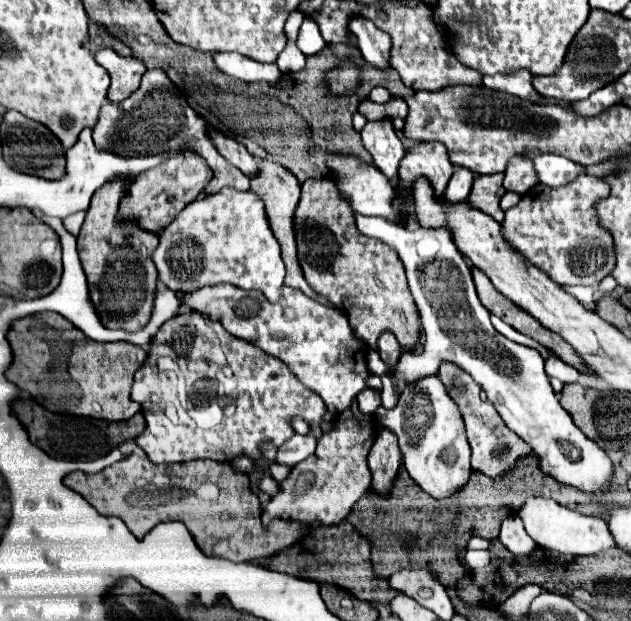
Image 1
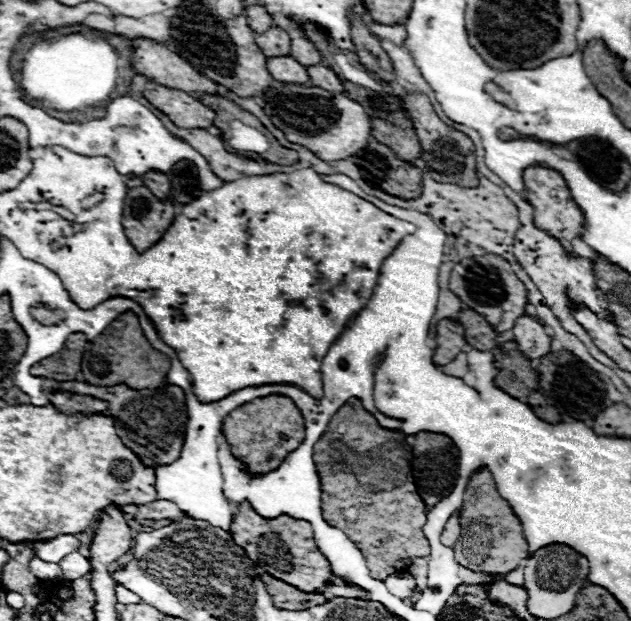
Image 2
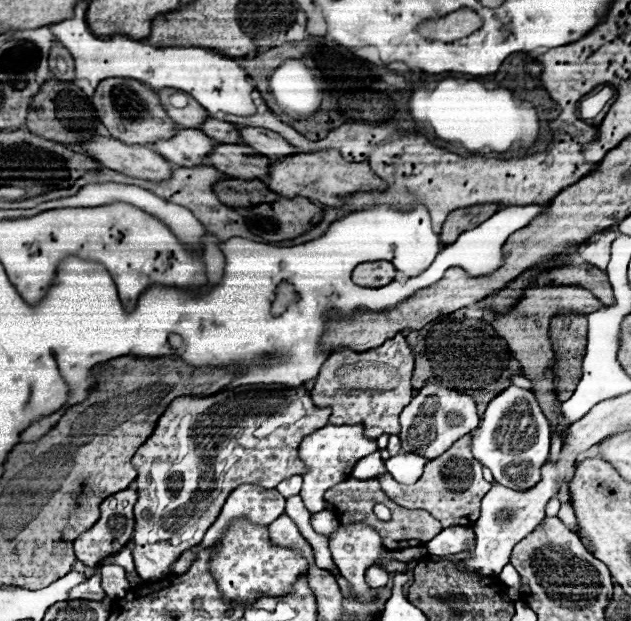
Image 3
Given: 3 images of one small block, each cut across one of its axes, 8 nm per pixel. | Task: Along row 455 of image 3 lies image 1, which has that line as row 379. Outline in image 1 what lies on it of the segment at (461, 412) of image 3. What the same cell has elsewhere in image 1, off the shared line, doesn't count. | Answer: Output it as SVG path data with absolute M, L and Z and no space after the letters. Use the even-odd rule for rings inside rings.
M438 374L424 376L414 384L406 384L400 392L396 408L380 408L376 416L382 426L390 428L398 436L406 470L414 482L420 484L420 488L432 498L450 496L468 482L472 468L464 420L454 400L450 400L446 386L442 380L438 380Z

